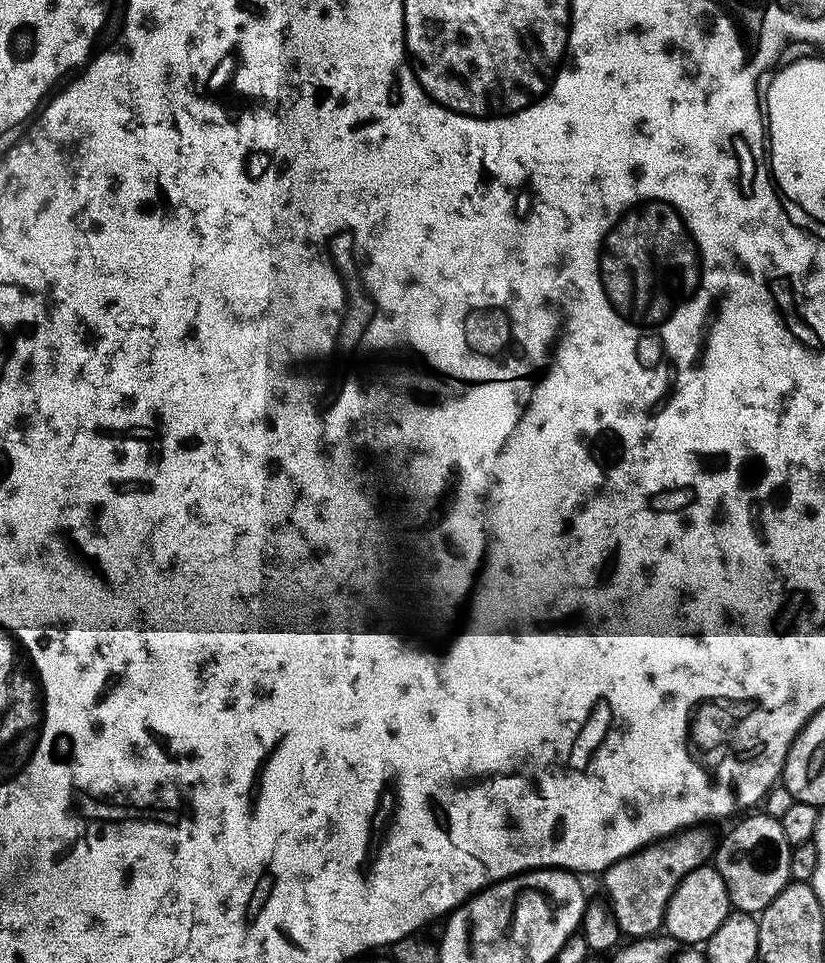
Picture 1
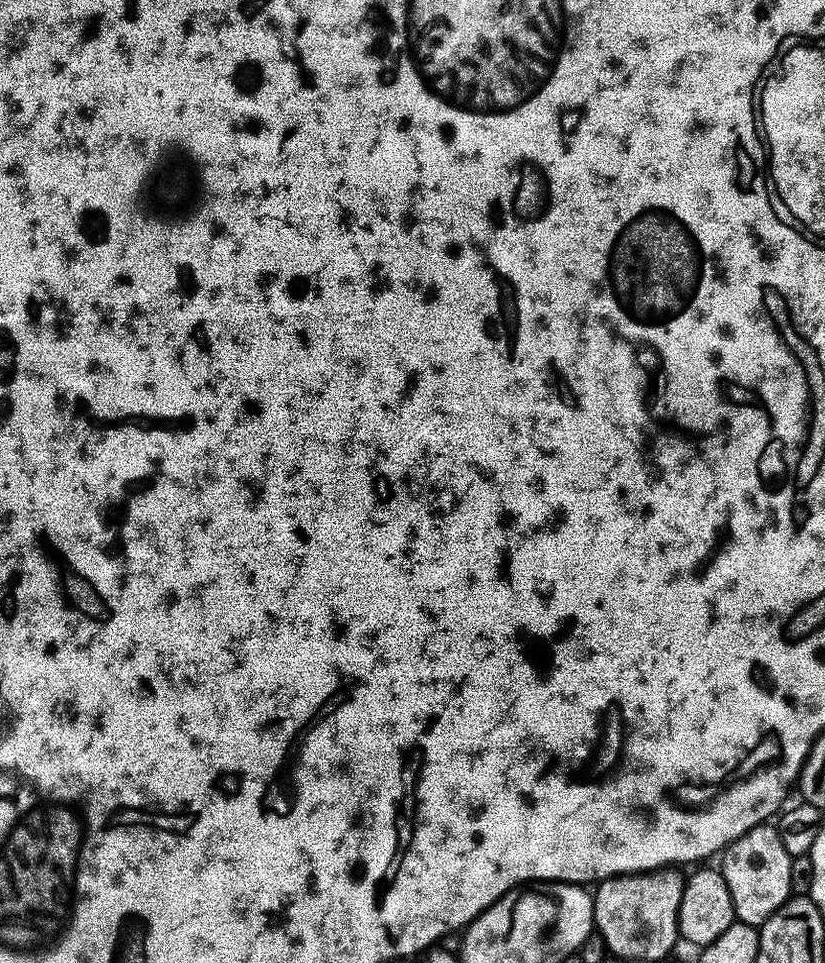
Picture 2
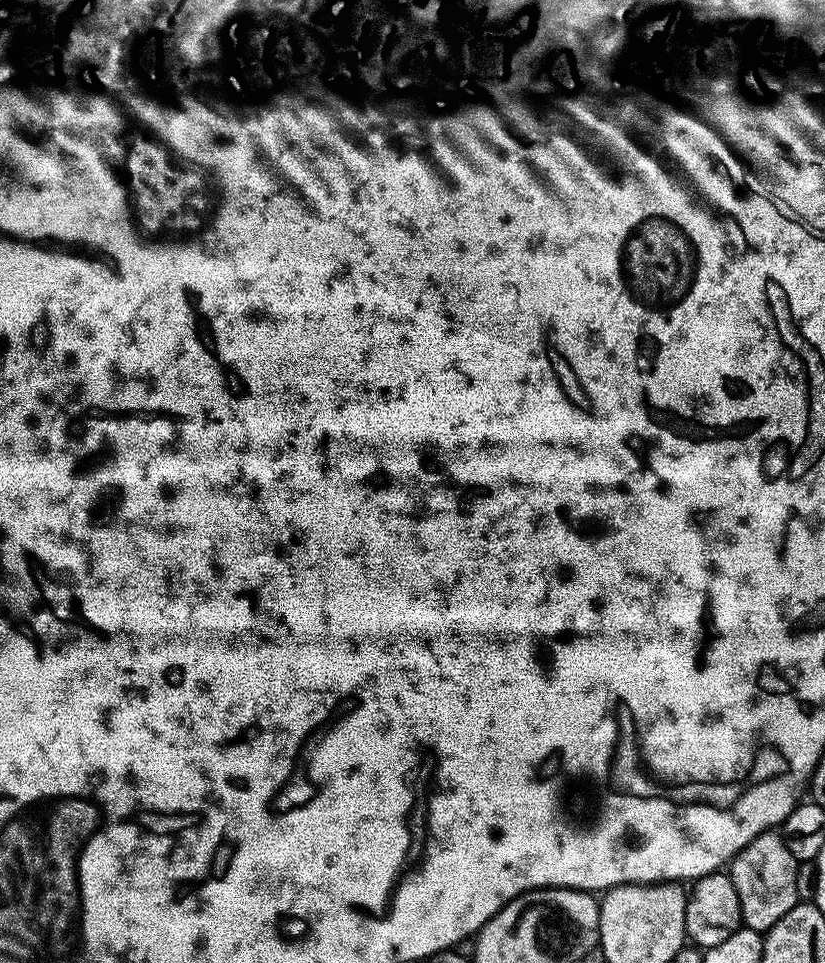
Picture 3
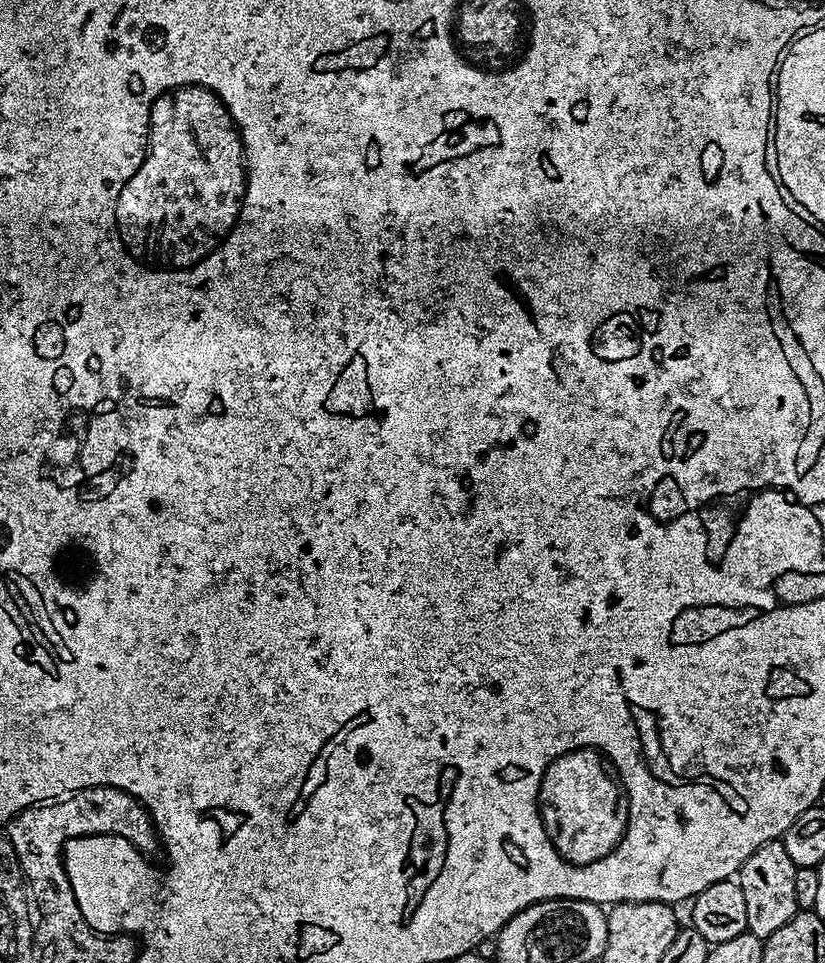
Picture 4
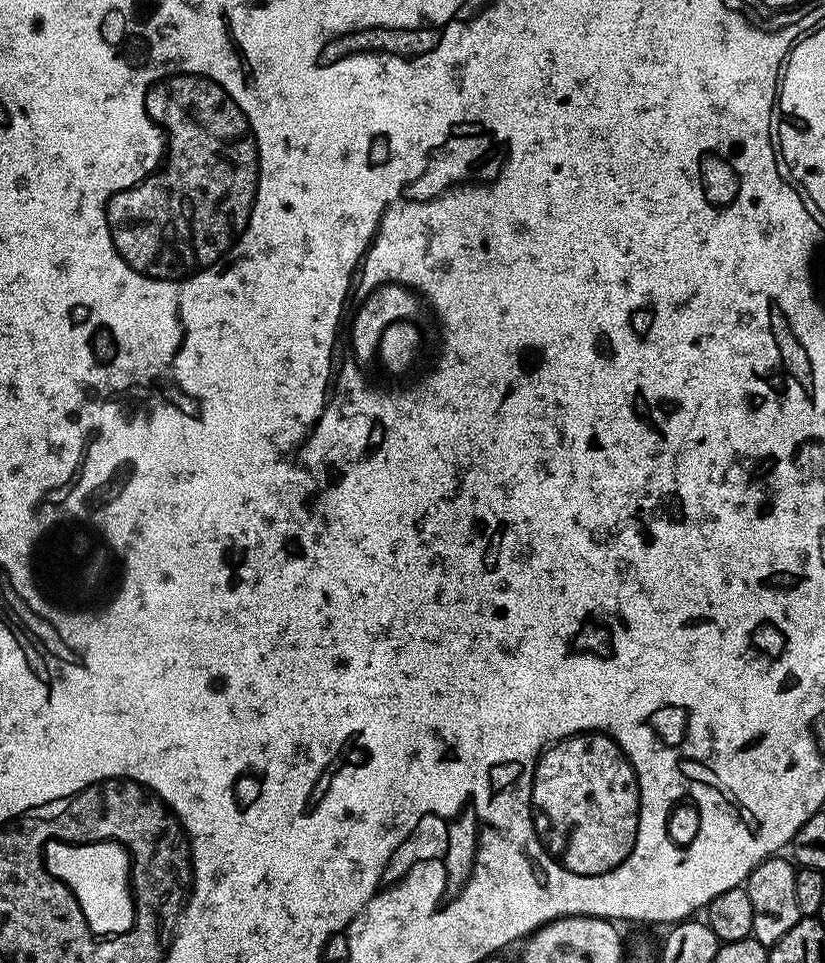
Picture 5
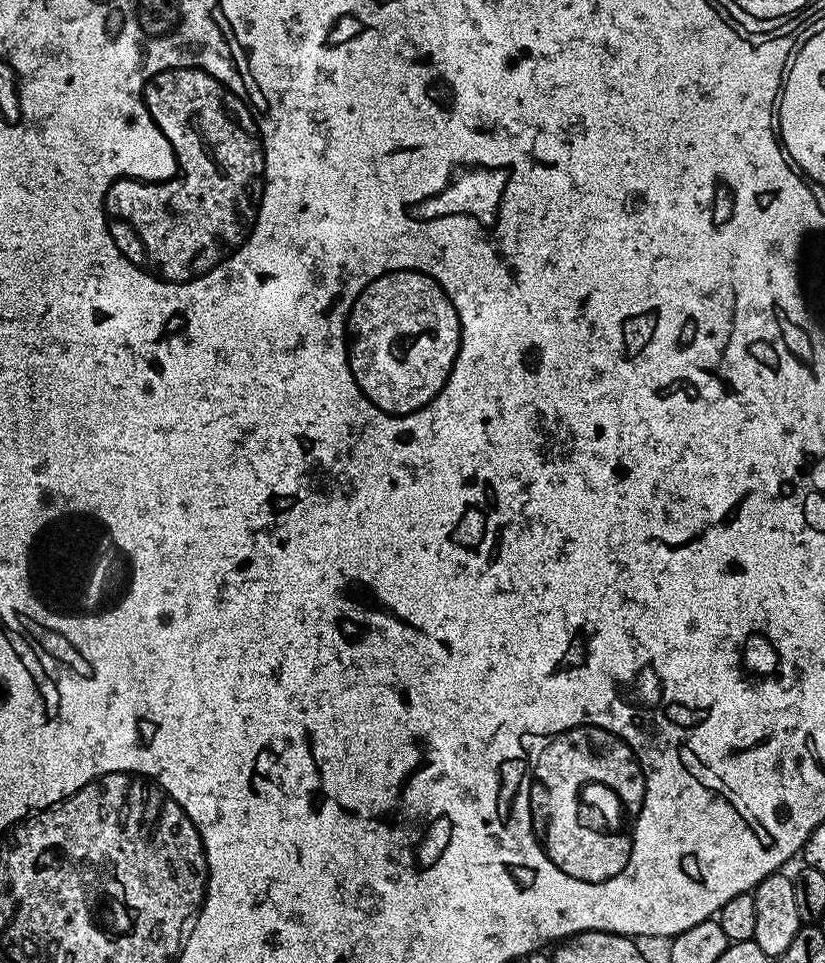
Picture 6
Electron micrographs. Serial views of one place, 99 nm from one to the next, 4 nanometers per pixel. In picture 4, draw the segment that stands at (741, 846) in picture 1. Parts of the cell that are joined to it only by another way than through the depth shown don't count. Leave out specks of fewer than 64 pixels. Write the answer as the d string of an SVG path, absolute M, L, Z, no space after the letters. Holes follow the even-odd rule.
M772 840L769 844L758 846L750 858L739 870L738 883L742 894L746 897L746 922L748 931L755 936L767 938L774 934L790 918L794 918L798 911L794 898L794 874L796 864L790 862L790 854L786 854L786 846L780 840Z

